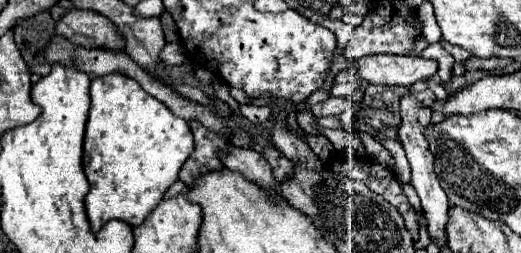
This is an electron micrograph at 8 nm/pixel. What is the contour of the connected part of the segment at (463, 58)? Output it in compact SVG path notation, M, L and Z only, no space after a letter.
M442 40L442 46L454 56L454 60L458 62L458 64L464 64L464 62L468 62L470 58L472 58L472 54L468 54L466 50L462 50L462 48L458 48L458 46L452 46L452 44L448 44L446 40Z

